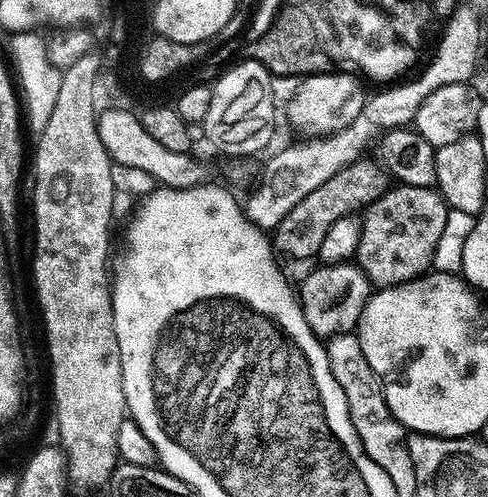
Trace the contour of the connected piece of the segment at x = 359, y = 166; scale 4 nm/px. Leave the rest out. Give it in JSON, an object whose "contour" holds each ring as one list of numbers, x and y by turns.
{"contour":[[359,159,351,165,345,165,340,171,336,171,336,175,332,175,332,179,328,179,328,183,320,183,320,187,312,191,312,195,304,195,304,199,300,199,300,203,296,203,296,207,292,207,292,211,288,211,284,219,280,219,280,223,272,230,273,248,281,256,283,253,294,261,317,258,321,243,332,225,338,219,365,210,373,201,377,201,387,188,388,174,376,161]]}

